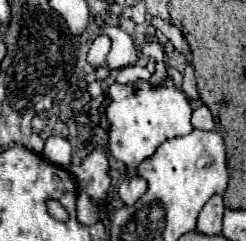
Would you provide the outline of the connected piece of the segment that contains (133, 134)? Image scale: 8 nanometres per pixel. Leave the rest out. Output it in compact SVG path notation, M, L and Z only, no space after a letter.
M137 80L123 86L113 82L107 96L109 106L105 116L109 120L109 154L125 166L135 168L167 138L193 132L191 104L187 96L175 86L151 86L147 80Z

